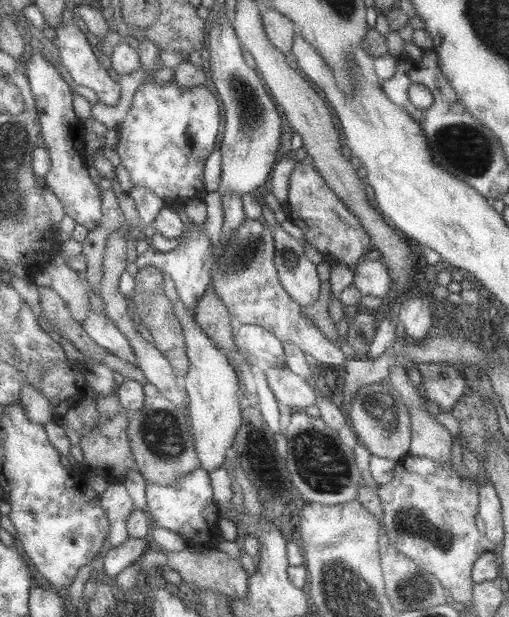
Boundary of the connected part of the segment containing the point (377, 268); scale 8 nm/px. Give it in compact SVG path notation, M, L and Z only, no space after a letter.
M361 259L354 265L354 279L352 285L361 296L373 296L385 299L391 285L386 266L382 261L368 261Z

